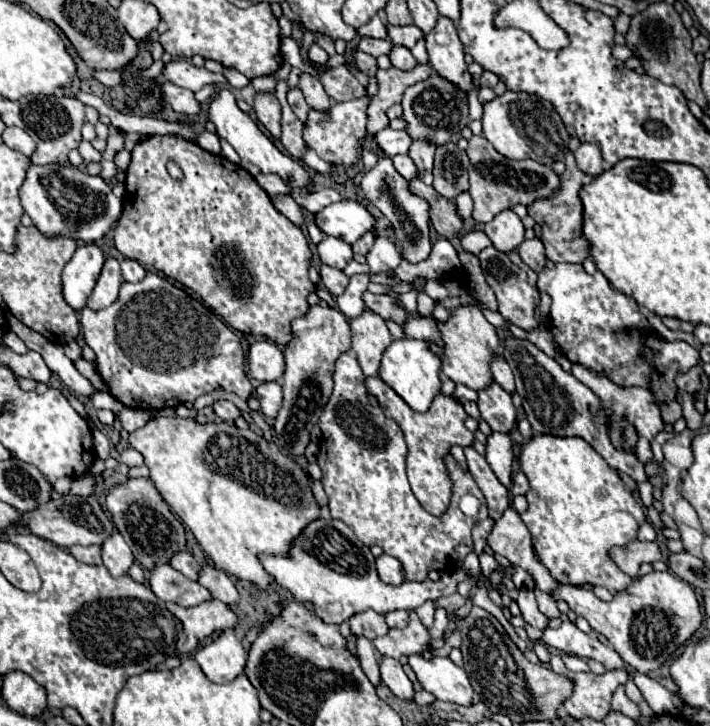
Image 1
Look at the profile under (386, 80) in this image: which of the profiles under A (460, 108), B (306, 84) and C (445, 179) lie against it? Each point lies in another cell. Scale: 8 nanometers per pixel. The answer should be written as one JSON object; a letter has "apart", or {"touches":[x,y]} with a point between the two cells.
{"A":{"touches":[414,84]},"B":"apart","C":"apart"}

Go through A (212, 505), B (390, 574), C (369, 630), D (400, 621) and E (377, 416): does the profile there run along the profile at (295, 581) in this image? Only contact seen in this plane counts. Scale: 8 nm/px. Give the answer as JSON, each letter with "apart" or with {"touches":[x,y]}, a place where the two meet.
{"A":{"touches":[280,554]},"B":{"touches":[382,579]},"C":{"touches":[365,610]},"D":{"touches":[397,609]},"E":{"touches":[352,530]}}

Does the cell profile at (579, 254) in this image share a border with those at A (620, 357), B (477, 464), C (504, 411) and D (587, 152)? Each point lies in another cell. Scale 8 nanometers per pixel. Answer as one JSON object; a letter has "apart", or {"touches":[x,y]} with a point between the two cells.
{"A":{"touches":[569,262]},"B":"apart","C":"apart","D":{"touches":[576,163]}}

